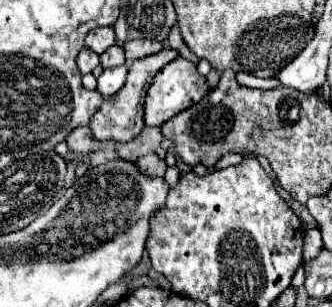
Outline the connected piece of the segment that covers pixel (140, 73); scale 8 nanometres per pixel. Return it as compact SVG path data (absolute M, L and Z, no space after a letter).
M164 46L154 56L134 60L130 70L128 70L128 78L126 78L126 84L122 86L122 90L118 90L118 94L106 98L102 102L102 106L92 114L92 120L90 120L92 136L96 140L116 140L116 142L130 142L130 140L138 138L140 132L144 130L144 96L146 96L146 90L152 84L152 78L156 76L156 72L162 70L174 58L178 58L178 52Z

